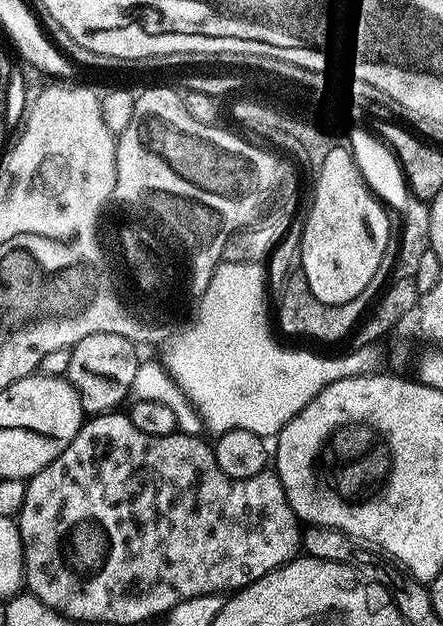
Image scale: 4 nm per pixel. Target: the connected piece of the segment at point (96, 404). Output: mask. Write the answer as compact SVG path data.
M89 334L89 338L81 338L71 349L69 366L65 376L78 389L83 399L83 407L88 413L102 414L120 407L119 403L129 396L133 377L141 363L141 356L135 353L135 340L125 338L121 334Z

